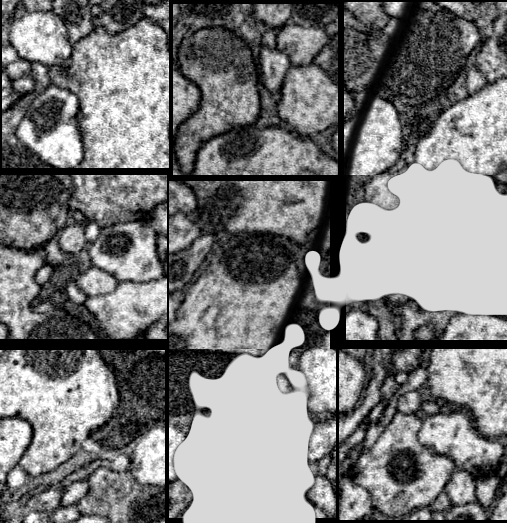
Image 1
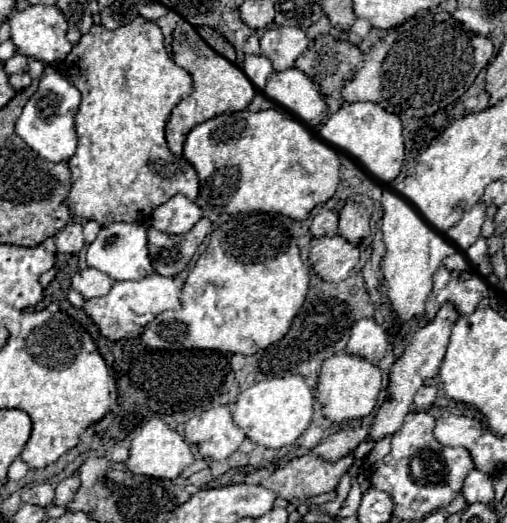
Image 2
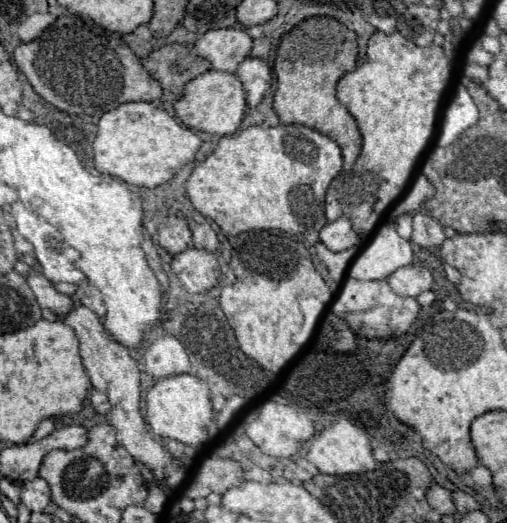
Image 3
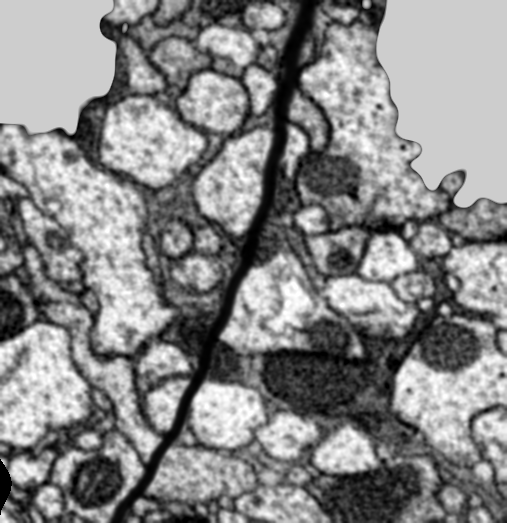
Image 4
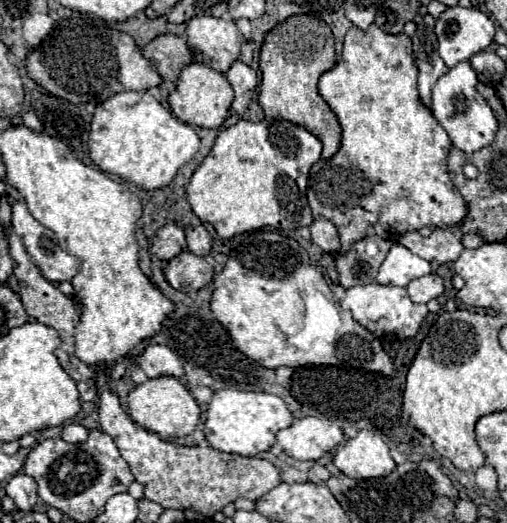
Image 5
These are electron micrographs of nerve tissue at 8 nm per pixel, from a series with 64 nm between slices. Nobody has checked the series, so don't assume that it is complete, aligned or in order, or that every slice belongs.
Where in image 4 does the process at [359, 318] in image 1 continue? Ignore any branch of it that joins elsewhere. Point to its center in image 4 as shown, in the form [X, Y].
[163, 358]

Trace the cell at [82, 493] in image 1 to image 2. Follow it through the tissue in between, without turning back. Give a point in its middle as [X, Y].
[66, 491]

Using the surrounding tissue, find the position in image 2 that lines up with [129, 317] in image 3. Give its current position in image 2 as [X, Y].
[403, 306]

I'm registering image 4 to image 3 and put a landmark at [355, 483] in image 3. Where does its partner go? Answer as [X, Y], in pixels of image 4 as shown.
[354, 483]

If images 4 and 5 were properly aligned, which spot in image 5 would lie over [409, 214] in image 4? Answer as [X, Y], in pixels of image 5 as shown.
[423, 222]

